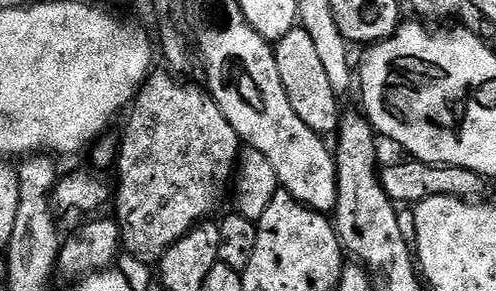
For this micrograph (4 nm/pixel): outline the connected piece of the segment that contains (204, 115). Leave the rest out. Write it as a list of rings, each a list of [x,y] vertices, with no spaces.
[[[159,70],[152,71],[151,75],[147,77],[145,83],[139,87],[139,93],[135,96],[133,103],[130,105],[129,113],[131,112],[131,121],[128,122],[127,129],[125,129],[123,132],[123,140],[121,136],[121,143],[117,148],[117,169],[119,168],[119,184],[117,180],[117,187],[113,192],[113,205],[115,204],[115,212],[113,212],[113,216],[114,219],[119,221],[119,229],[123,231],[123,243],[121,245],[122,251],[126,253],[126,255],[128,252],[128,254],[131,255],[133,259],[140,260],[140,262],[143,264],[151,264],[151,266],[158,265],[159,261],[163,259],[164,254],[168,252],[168,250],[170,250],[172,246],[174,246],[174,244],[177,243],[190,228],[195,227],[196,224],[204,223],[204,221],[210,217],[207,215],[209,215],[210,212],[213,211],[214,208],[217,207],[223,199],[225,199],[225,201],[228,199],[229,189],[232,187],[233,177],[236,175],[236,163],[241,151],[241,141],[239,139],[239,135],[237,134],[237,130],[233,130],[233,126],[229,126],[229,118],[225,118],[225,114],[221,114],[221,106],[217,106],[217,102],[215,99],[213,99],[213,97],[211,97],[210,91],[204,90],[202,87],[200,87],[201,89],[194,88],[193,85],[187,84],[191,82],[184,82],[178,75],[172,74],[167,70],[162,71],[163,72],[159,72]]]

